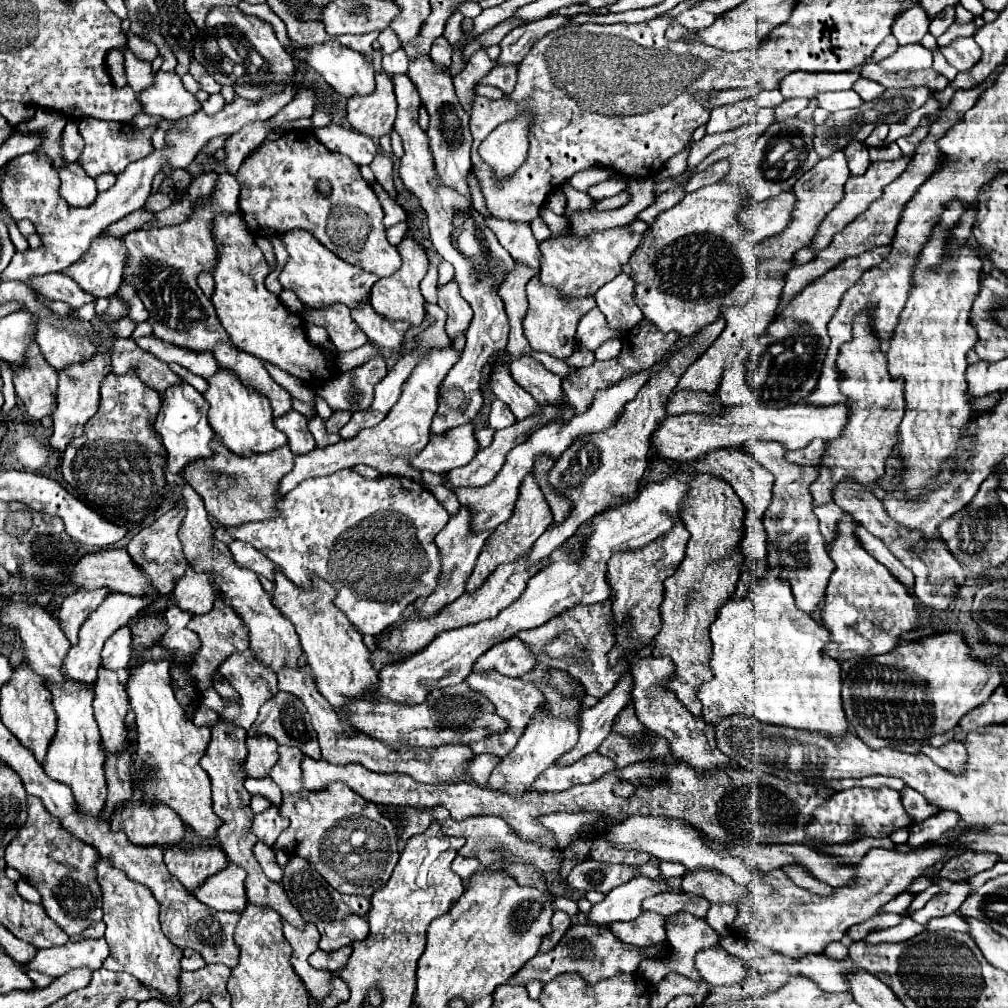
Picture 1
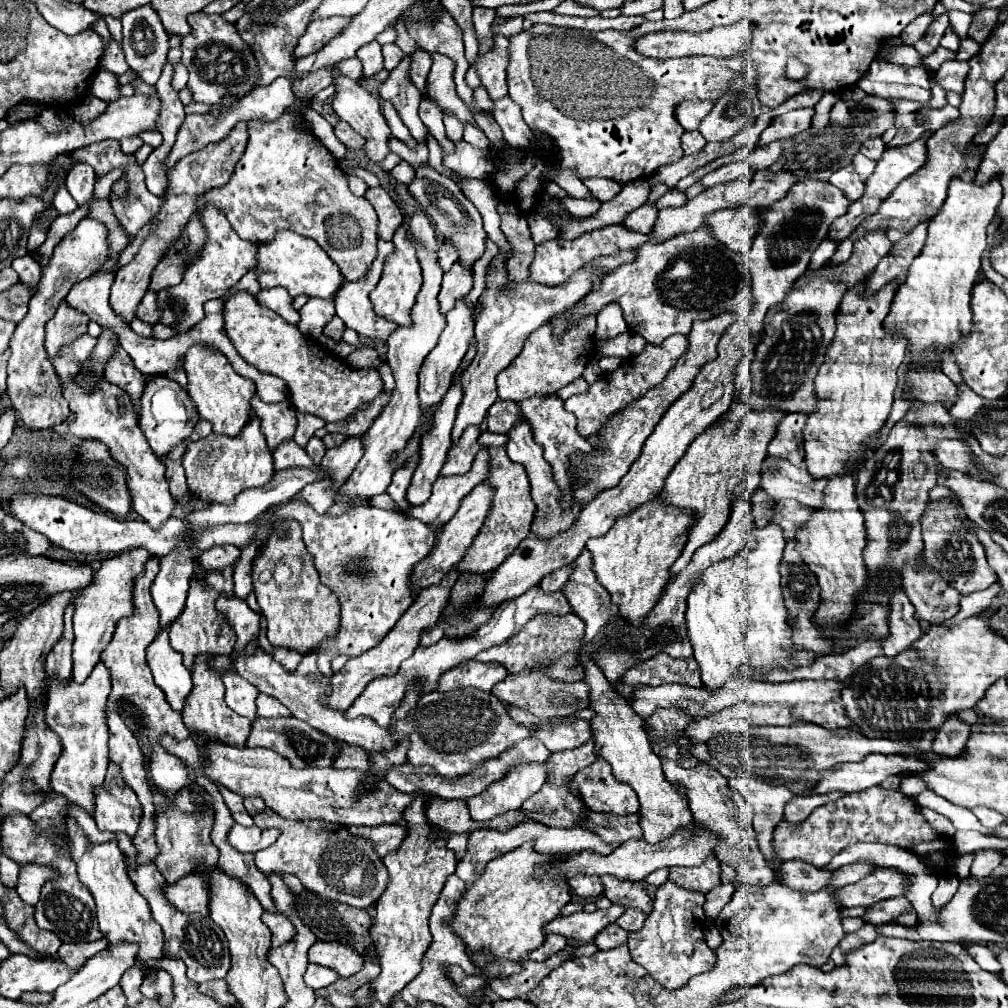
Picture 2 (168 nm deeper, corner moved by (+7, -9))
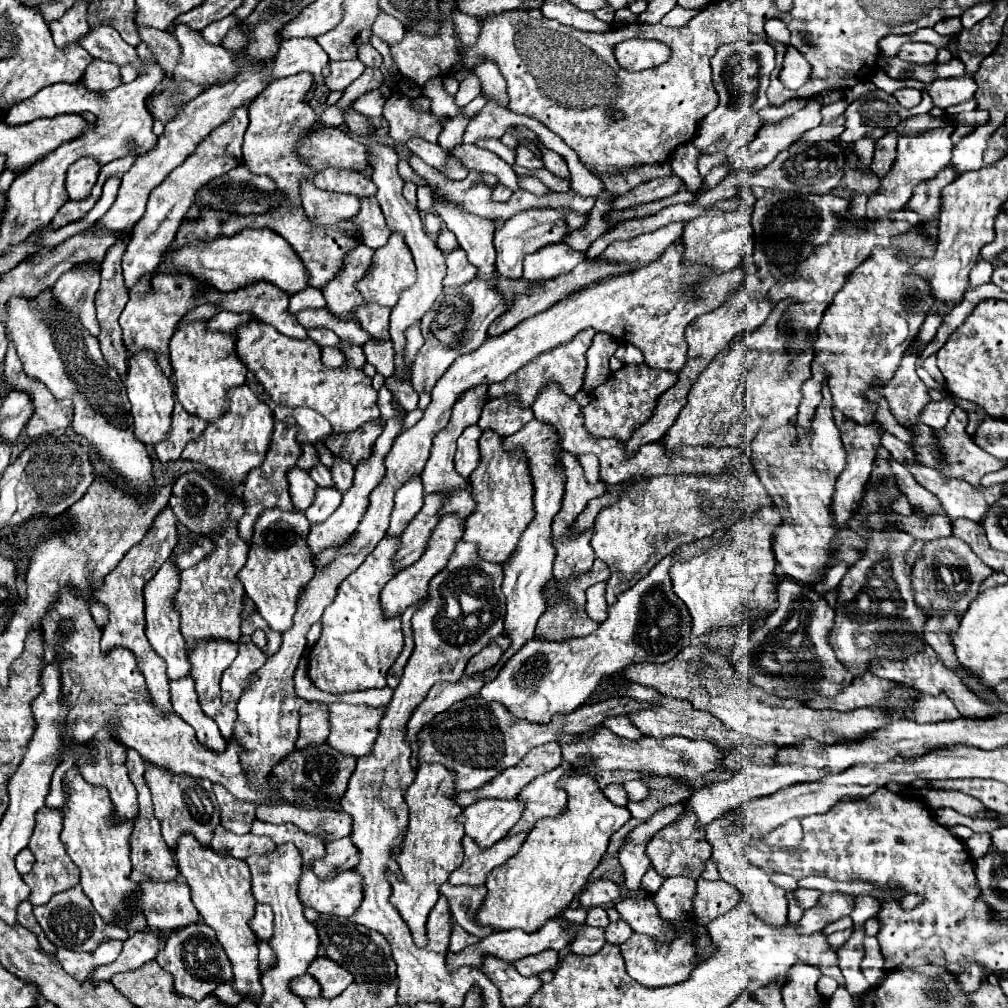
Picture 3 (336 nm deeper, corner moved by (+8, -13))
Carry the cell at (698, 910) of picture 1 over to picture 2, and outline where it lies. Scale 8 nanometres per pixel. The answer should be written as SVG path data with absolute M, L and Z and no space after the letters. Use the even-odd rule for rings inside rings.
M666 882L658 886L654 896L654 910L646 918L644 926L638 932L628 934L630 956L636 964L640 964L654 980L658 980L664 988L676 990L686 984L692 976L706 972L716 962L714 952L708 948L704 940L704 894L692 892L674 882Z

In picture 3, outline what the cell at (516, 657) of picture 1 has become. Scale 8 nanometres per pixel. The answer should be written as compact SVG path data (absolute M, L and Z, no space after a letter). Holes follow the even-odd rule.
M467 674L461 680L457 680L457 682L437 682L429 690L427 698L413 710L413 716L407 722L407 738L413 742L415 740L415 734L429 720L433 720L435 714L445 712L457 700L463 700L463 698L473 696L473 694L479 694L481 688L483 688L483 684L485 684L483 678L467 676Z

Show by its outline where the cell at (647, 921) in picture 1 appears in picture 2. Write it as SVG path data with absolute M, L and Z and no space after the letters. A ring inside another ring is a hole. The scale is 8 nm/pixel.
M610 924L604 928L604 932L600 932L596 938L594 938L594 944L600 948L600 950L608 950L608 948L614 948L614 946L620 946L624 944L628 938L628 932L618 928L618 924Z

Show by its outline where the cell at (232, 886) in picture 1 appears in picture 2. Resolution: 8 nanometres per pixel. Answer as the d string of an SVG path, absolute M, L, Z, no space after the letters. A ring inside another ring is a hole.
M188 874L164 888L166 900L184 914L208 914L208 882L204 876Z

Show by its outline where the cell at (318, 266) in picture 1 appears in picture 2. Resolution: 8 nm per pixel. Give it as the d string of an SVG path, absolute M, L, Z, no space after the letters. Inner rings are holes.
M278 230L274 234L272 242L264 242L258 246L254 272L256 272L256 278L262 288L282 286L288 290L288 294L292 298L306 294L310 298L318 296L318 298L332 300L332 296L336 294L336 288L340 288L340 284L344 282L336 264L332 264L332 260L328 260L328 256L318 248L318 244L314 240L308 240L308 238L304 238L296 232L288 232L288 230L282 230L282 232Z

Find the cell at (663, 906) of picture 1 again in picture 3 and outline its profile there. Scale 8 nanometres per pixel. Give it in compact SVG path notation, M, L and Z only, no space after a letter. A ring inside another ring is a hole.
M619 920L619 922L611 922L605 928L605 934L607 934L607 942L621 944L621 942L625 942L633 934L633 930L631 930L631 926L625 920Z

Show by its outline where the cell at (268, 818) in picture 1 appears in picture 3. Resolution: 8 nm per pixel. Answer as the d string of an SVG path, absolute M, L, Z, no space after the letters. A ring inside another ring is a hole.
M217 826L211 848L215 852L223 852L223 854L229 854L233 858L245 860L251 854L273 852L277 848L277 844L267 836L255 836L251 832L239 836L239 834L233 834L233 832L225 830L223 826Z

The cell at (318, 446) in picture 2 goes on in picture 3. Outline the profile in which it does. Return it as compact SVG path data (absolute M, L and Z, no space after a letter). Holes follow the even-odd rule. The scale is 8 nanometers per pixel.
M317 462L311 470L309 470L309 476L319 484L319 486L333 486L333 480L331 480L331 472L325 464Z

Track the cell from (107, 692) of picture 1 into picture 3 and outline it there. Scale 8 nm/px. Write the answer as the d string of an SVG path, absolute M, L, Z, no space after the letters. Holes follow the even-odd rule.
M127 748L125 750L127 754L127 768L129 768L129 778L131 782L135 784L137 788L137 794L139 794L139 814L135 818L135 828L133 828L133 834L129 838L129 844L131 844L131 864L133 864L133 872L131 872L131 880L133 882L167 882L167 880L175 880L177 878L177 866L175 866L175 860L173 860L173 852L169 850L169 846L163 842L161 838L161 832L159 832L159 820L153 816L153 804L151 804L151 792L147 788L147 782L145 782L145 762L143 758Z

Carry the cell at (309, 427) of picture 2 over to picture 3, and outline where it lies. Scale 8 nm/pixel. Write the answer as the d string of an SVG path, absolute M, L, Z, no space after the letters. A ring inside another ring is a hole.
M301 444L301 456L299 456L299 460L297 460L297 466L299 468L303 468L303 470L309 470L311 468L311 464L315 464L317 462L317 452L315 452L315 448L311 446L311 444Z

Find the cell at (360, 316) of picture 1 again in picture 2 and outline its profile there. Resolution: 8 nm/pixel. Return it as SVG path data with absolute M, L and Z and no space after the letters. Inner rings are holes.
M378 240L378 254L370 266L370 270L364 274L364 278L356 280L356 282L344 282L340 286L340 290L334 294L334 302L336 302L336 314L342 318L342 322L346 324L346 328L352 328L356 330L358 334L366 336L366 338L376 338L380 342L386 342L388 336L398 328L394 322L390 320L384 320L380 316L376 316L374 308L372 308L372 302L370 302L370 292L376 288L378 280L380 280L380 272L382 272L382 264L384 264L384 258L392 252L392 242L382 242Z

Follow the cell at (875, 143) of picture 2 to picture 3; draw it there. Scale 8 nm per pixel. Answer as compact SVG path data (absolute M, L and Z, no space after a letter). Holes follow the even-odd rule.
M887 132L883 138L877 140L875 144L875 154L873 154L873 160L871 160L871 170L881 178L887 174L887 170L891 168L891 164L895 162L895 156L897 156L897 138L899 134L897 132Z

